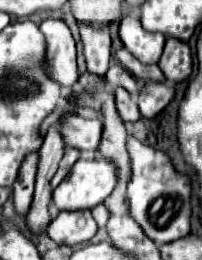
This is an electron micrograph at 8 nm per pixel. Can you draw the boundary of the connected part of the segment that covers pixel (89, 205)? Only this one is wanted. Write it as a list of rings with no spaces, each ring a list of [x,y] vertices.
[[[78,160],[70,176],[54,190],[54,206],[62,210],[92,210],[102,204],[116,186],[116,170],[104,160]]]

